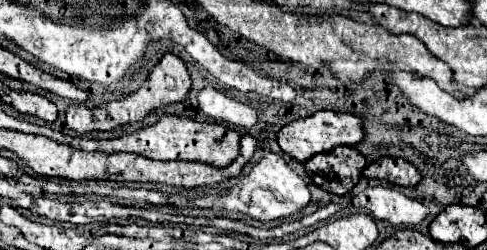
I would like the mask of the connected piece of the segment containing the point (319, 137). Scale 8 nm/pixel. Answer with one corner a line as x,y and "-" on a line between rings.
317,111
311,117
303,117
303,119
297,119
289,125
285,125
277,133
277,143
279,143
281,151
295,157
297,161
307,161
307,159
311,159
311,155
331,151
337,145
355,145
361,139
363,139
361,119
351,113
337,113
337,111

